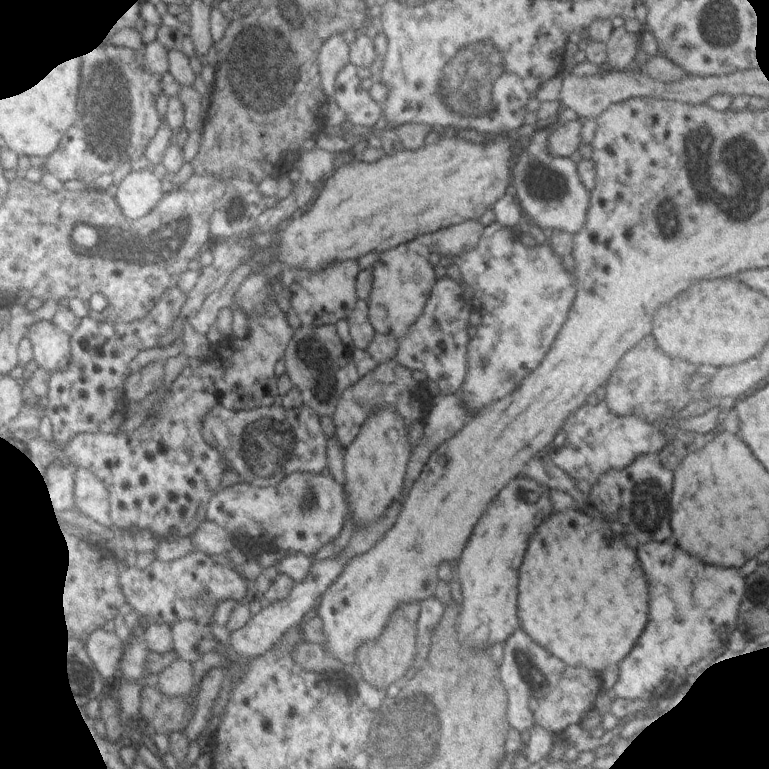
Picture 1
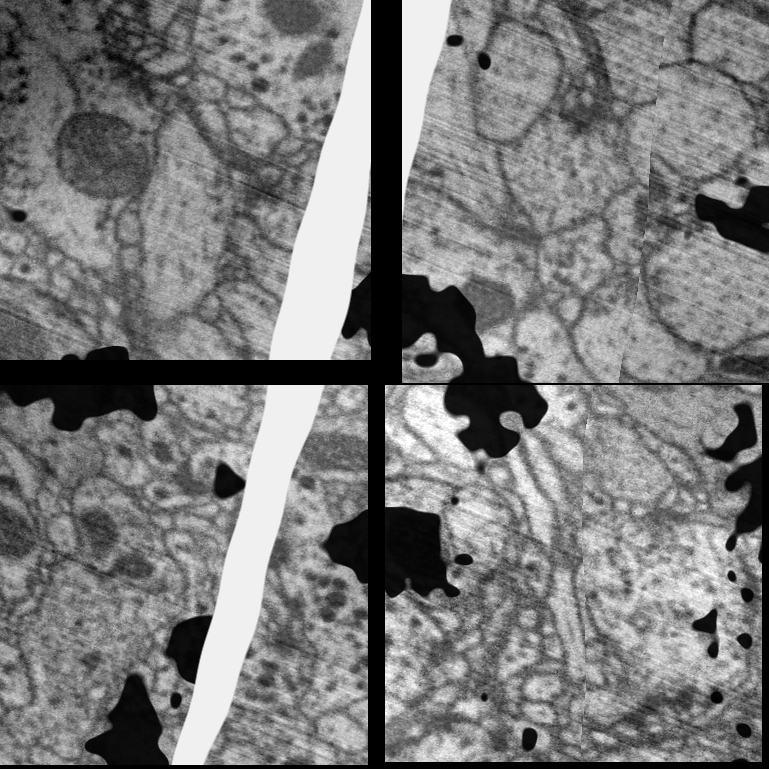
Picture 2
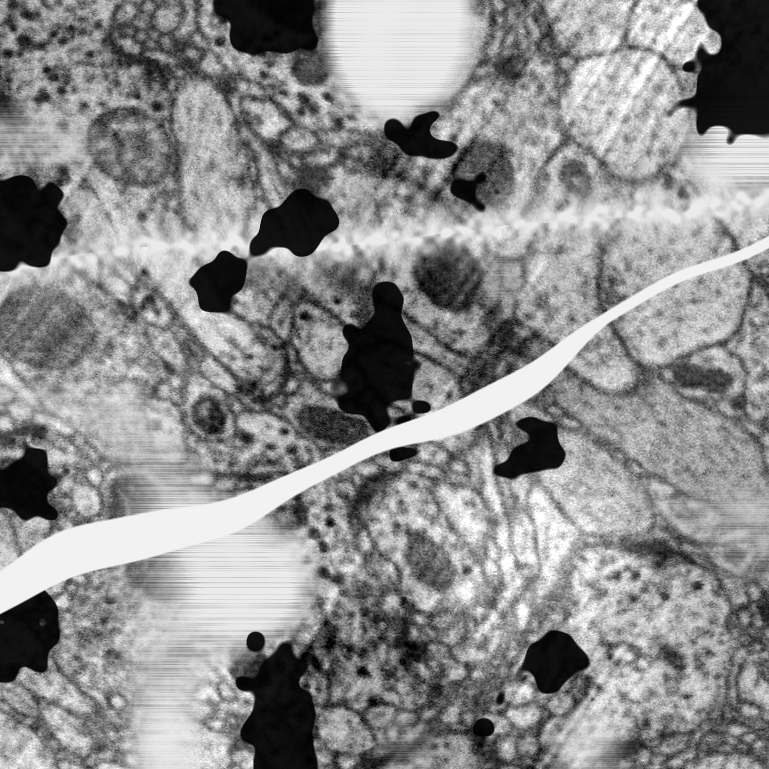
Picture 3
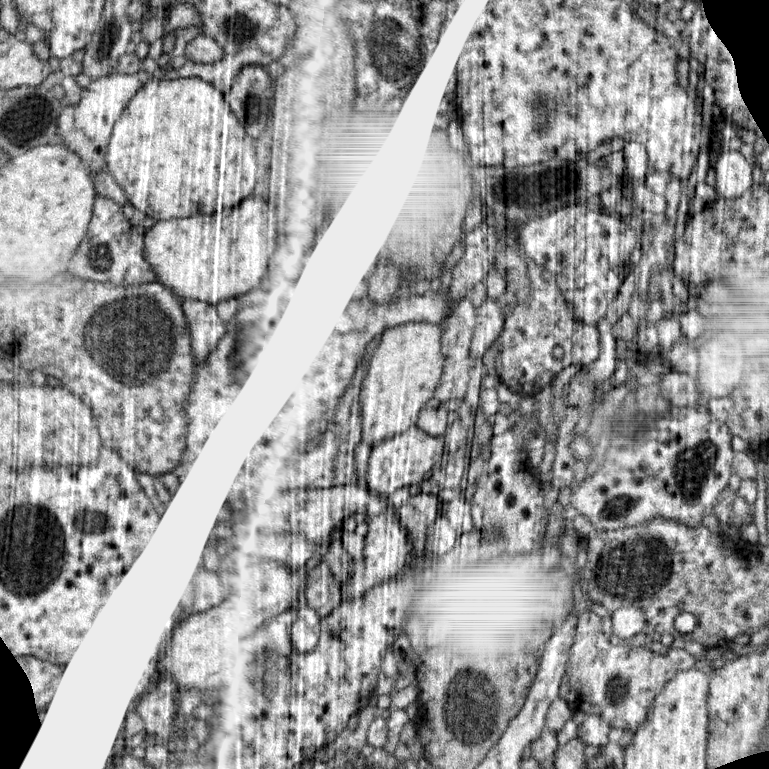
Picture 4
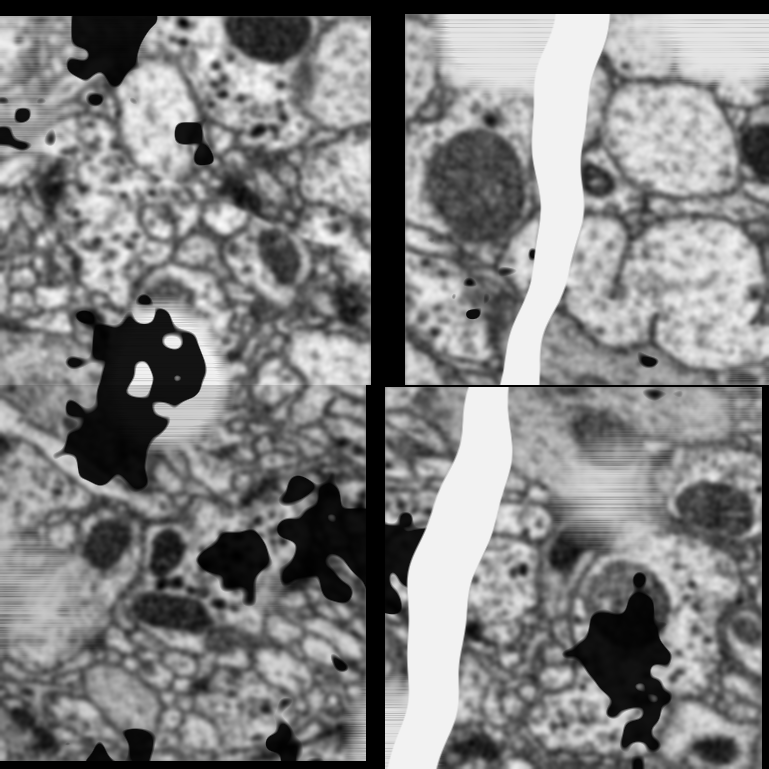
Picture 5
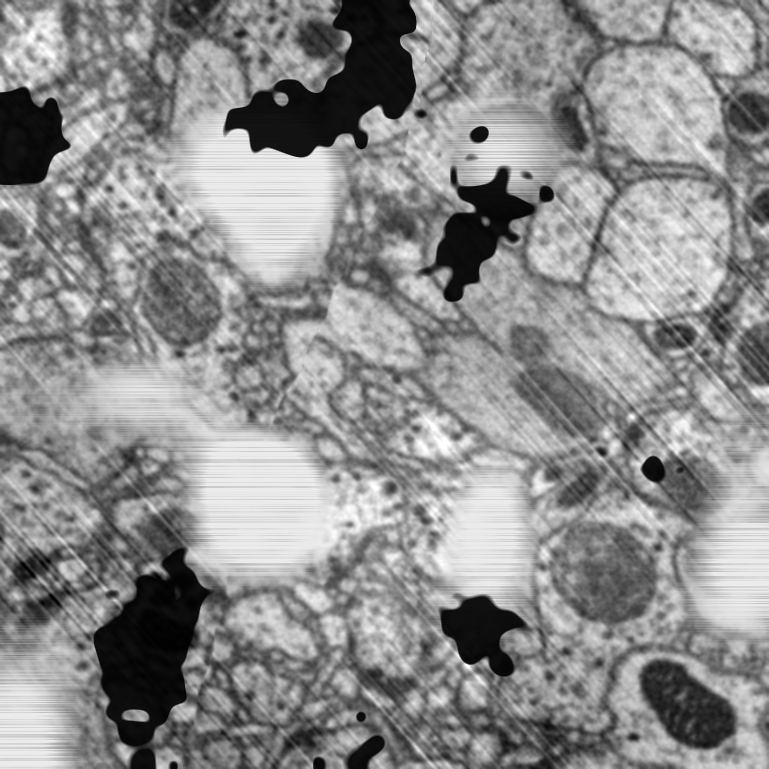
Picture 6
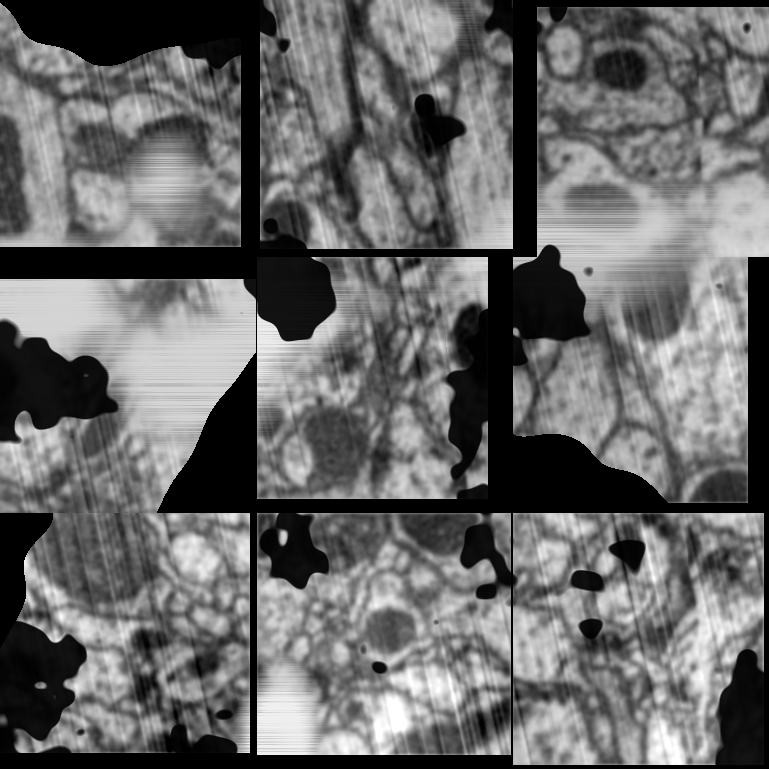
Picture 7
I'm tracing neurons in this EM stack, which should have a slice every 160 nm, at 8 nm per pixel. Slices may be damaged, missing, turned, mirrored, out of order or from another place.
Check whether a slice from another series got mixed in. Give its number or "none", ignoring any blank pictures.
7

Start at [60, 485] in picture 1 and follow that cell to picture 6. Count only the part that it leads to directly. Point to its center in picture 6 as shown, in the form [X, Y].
[259, 621]

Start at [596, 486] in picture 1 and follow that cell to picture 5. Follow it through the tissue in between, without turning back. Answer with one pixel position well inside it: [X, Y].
[601, 189]

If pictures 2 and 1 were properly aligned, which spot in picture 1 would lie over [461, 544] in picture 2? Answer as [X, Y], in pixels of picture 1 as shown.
[282, 496]

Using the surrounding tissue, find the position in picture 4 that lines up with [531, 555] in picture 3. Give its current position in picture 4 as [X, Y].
[510, 220]

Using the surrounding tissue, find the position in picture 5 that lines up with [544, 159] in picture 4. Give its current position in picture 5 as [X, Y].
[586, 595]

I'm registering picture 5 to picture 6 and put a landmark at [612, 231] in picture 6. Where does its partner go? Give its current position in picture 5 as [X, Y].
[630, 264]

